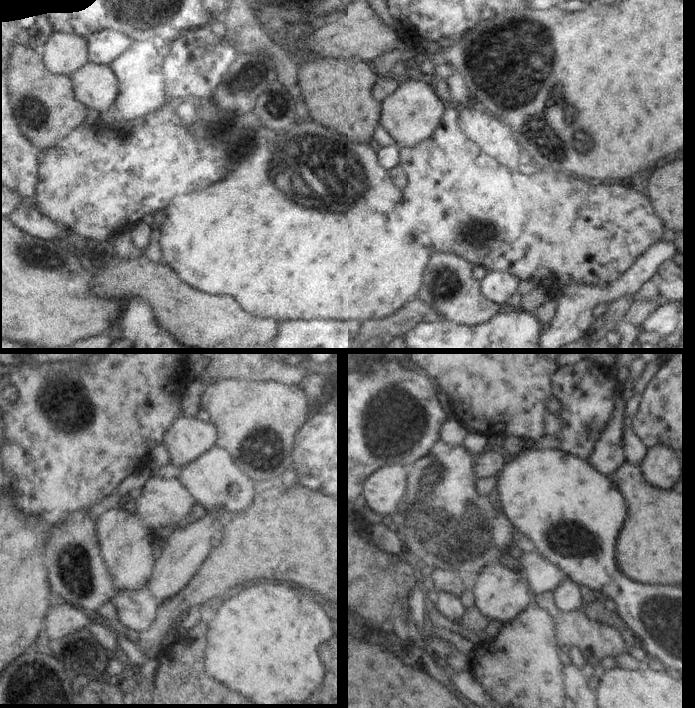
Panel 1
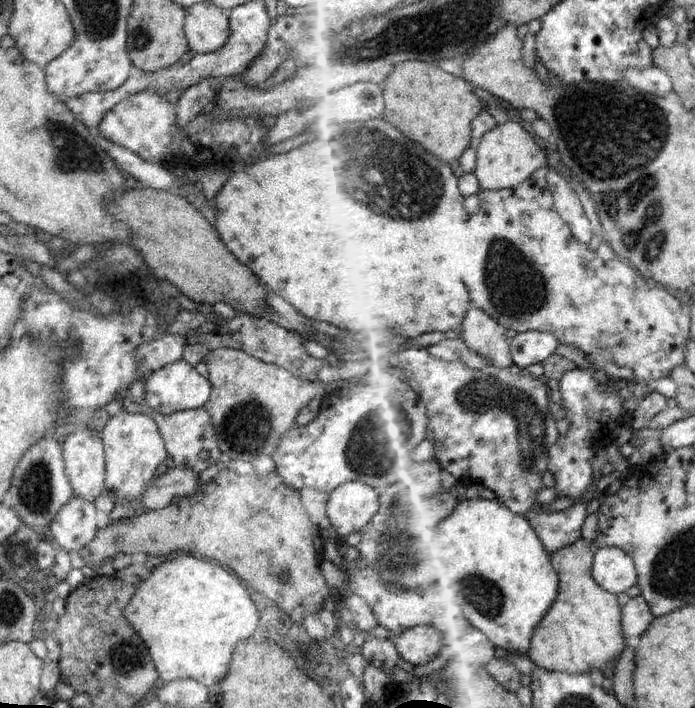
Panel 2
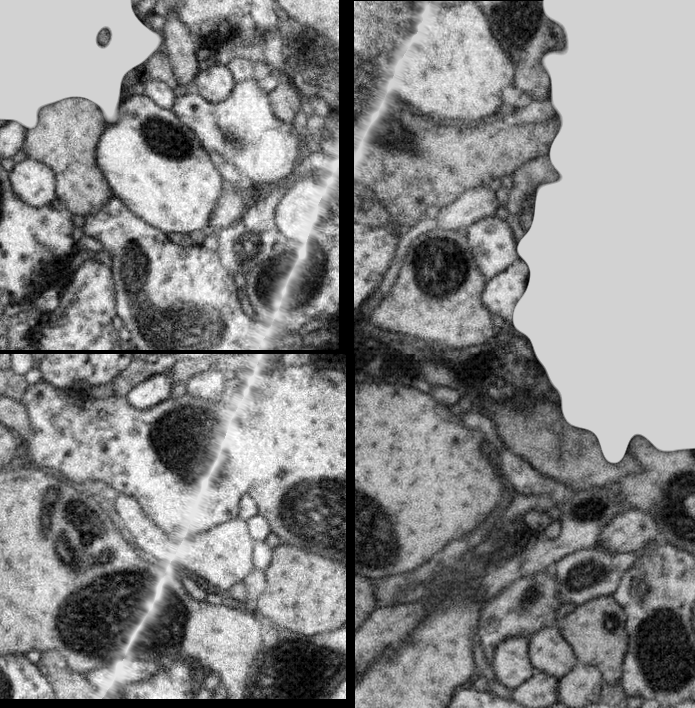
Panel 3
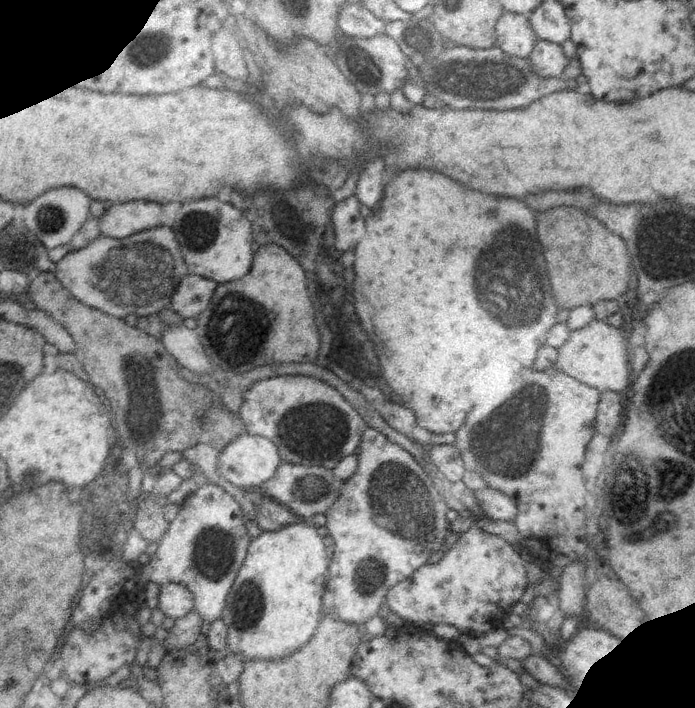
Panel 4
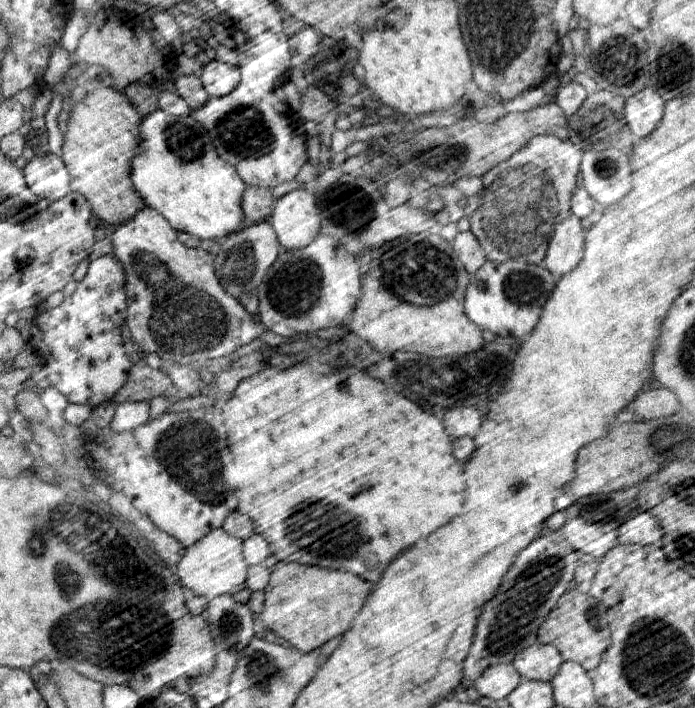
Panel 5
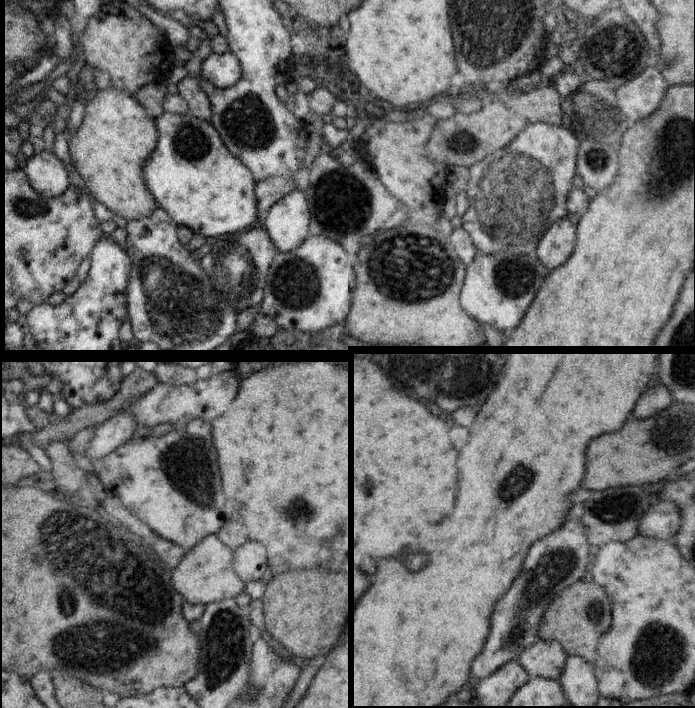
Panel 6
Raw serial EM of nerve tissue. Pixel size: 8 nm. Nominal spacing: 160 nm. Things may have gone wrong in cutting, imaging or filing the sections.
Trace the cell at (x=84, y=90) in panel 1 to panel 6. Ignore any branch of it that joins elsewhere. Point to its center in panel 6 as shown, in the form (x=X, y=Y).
(x=545, y=659)

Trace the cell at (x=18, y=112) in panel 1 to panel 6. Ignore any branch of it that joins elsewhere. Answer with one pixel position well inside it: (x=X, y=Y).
(x=580, y=615)

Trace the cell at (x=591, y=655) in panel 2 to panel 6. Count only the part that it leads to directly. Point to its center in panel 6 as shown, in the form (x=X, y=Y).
(x=110, y=152)

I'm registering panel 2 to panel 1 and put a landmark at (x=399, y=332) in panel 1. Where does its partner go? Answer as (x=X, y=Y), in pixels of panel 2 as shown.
(x=412, y=356)

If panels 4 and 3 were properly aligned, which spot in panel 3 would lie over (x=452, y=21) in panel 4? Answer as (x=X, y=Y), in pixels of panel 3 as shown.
(x=591, y=607)

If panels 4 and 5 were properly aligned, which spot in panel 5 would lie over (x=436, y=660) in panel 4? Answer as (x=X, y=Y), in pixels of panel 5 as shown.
(x=39, y=274)

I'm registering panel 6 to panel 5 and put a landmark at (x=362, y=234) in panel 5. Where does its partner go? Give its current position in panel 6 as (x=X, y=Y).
(x=360, y=225)

